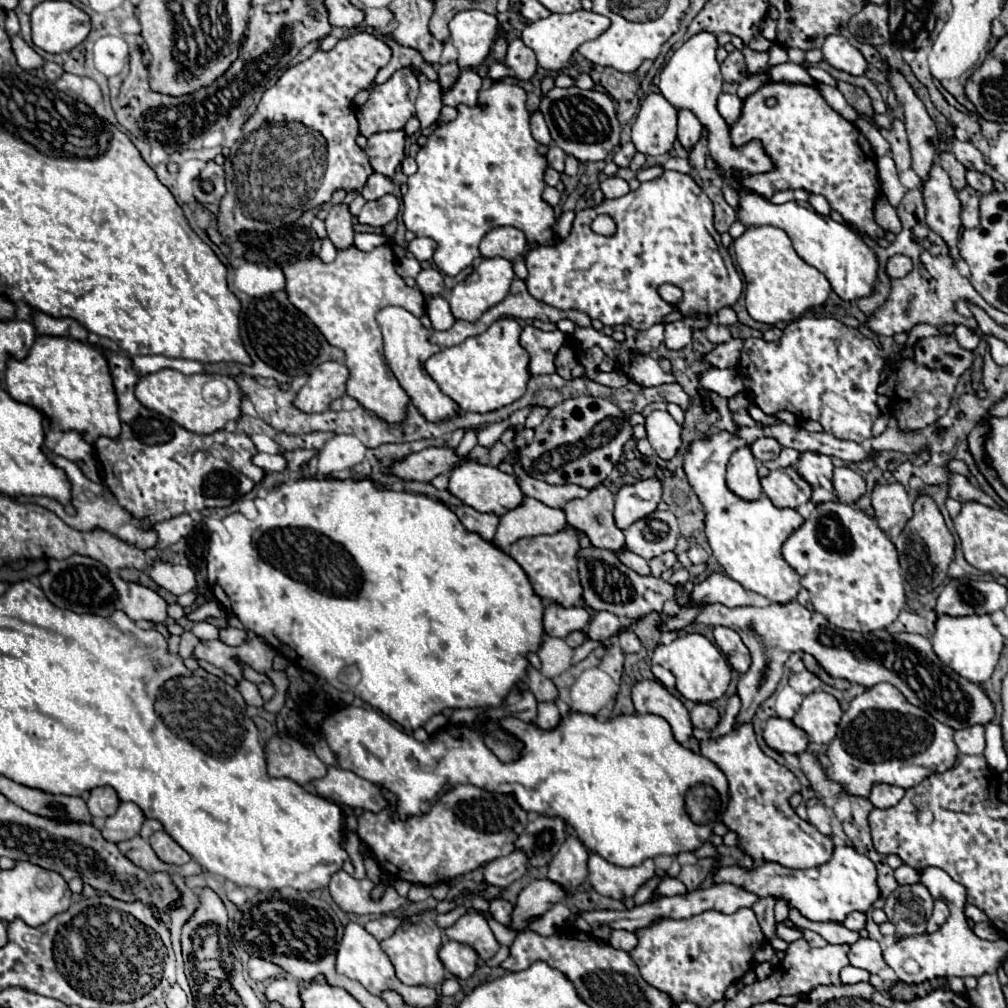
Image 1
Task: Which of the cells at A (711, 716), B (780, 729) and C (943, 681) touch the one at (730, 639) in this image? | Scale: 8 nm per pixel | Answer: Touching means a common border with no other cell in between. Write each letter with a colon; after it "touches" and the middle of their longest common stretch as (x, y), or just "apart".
A: apart
B: apart
C: touches (743, 643)

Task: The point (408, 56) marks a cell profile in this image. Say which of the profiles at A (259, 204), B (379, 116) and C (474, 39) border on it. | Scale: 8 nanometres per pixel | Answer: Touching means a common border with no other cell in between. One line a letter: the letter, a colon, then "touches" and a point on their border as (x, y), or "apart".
A: touches (383, 41)
B: touches (390, 76)
C: apart

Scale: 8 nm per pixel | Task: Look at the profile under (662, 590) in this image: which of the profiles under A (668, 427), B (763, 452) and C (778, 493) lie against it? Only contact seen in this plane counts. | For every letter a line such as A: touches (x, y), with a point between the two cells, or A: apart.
A: apart
B: apart
C: apart

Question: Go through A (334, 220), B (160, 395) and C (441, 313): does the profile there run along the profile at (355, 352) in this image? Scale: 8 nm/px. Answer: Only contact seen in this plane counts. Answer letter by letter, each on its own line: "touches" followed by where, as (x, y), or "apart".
A: touches (345, 248)
B: apart
C: touches (425, 304)

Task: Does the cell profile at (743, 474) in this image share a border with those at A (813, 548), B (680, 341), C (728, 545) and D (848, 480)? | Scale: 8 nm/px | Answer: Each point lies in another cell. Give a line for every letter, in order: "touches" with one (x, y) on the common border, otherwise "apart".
A: apart
B: apart
C: touches (728, 487)
D: apart

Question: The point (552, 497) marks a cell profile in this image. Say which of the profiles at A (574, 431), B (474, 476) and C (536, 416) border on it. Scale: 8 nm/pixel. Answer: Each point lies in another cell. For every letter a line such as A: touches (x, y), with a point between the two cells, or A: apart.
A: touches (547, 482)
B: touches (520, 485)
C: apart

